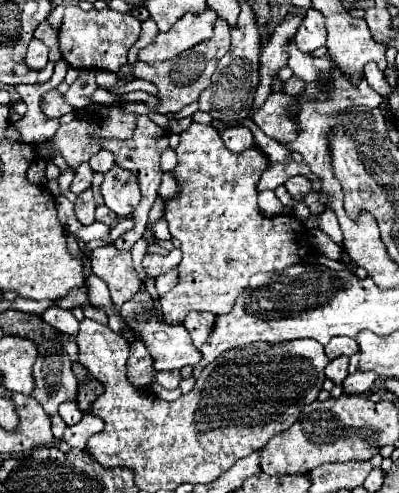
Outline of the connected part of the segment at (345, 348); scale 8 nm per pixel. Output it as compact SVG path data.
M333 337L333 339L325 345L325 355L327 355L329 359L341 357L341 355L351 357L351 355L355 355L355 353L359 353L359 345L357 345L357 341L351 339L351 337Z

